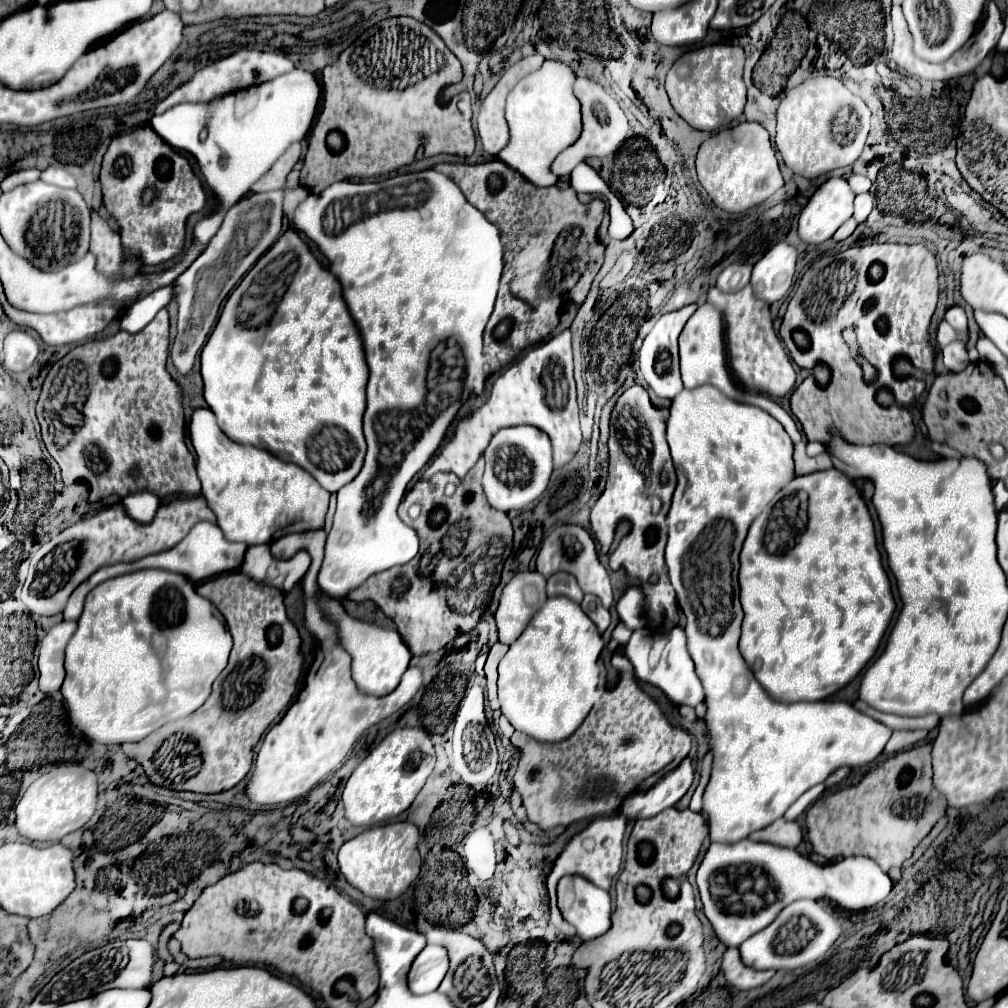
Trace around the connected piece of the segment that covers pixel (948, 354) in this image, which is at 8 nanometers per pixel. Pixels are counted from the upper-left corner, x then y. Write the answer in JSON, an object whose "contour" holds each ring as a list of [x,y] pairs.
{"contour":[[[951,342],[949,346],[945,346],[941,350],[941,354],[943,354],[943,362],[949,364],[947,368],[953,370],[953,372],[959,372],[959,370],[963,370],[969,364],[967,348],[965,348],[963,342]]]}

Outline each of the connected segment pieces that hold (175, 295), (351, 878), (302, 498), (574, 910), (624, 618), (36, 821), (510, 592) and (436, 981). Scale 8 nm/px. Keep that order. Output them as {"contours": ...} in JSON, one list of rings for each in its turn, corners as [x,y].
{"contours":[[[[303,160],[295,164],[295,168],[287,176],[285,188],[279,192],[263,192],[263,194],[251,194],[243,200],[239,200],[225,216],[223,226],[219,232],[211,238],[207,250],[185,270],[175,284],[161,288],[159,292],[153,292],[141,300],[137,300],[123,316],[121,316],[121,328],[125,332],[139,332],[161,308],[165,308],[171,300],[179,304],[179,330],[177,340],[171,346],[171,360],[179,374],[189,374],[193,370],[195,358],[199,350],[203,348],[211,326],[217,322],[219,308],[223,300],[229,296],[229,292],[241,282],[241,278],[253,268],[253,264],[275,244],[275,240],[281,236],[283,228],[283,196],[285,190],[293,190],[299,186],[299,174],[303,168]]],[[[393,822],[369,828],[339,848],[339,868],[351,886],[379,900],[399,898],[419,876],[421,856],[417,850],[419,830],[411,822]]],[[[199,408],[193,412],[189,434],[197,452],[197,474],[203,486],[201,494],[207,500],[209,508],[215,512],[217,524],[227,540],[255,546],[255,544],[271,544],[277,538],[287,536],[291,532],[323,528],[331,494],[319,488],[319,482],[307,470],[291,462],[283,462],[267,450],[229,440],[227,434],[217,426],[217,418],[209,408]]],[[[563,876],[557,884],[557,904],[561,916],[575,926],[581,940],[601,936],[611,928],[609,892],[591,884],[583,876]]],[[[633,586],[627,588],[625,594],[617,602],[617,614],[621,624],[625,624],[631,630],[637,630],[643,626],[643,608],[645,608],[645,594],[641,588]]],[[[79,764],[53,766],[41,774],[23,794],[15,806],[17,830],[21,836],[39,842],[59,842],[69,832],[81,828],[95,812],[97,806],[97,774],[81,768]]],[[[519,572],[503,588],[495,622],[499,630],[499,642],[511,644],[521,636],[531,616],[543,604],[545,578],[539,572]]],[[[427,944],[419,956],[413,960],[409,970],[409,990],[413,994],[429,994],[435,992],[447,974],[449,958],[443,946]]]]}

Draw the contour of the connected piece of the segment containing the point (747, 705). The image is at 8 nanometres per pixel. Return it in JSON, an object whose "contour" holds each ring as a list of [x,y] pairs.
{"contour":[[[699,386],[693,390],[683,390],[679,396],[673,398],[671,404],[671,416],[667,420],[667,442],[671,448],[671,456],[673,456],[673,464],[675,464],[675,472],[677,472],[677,488],[673,494],[673,504],[669,510],[669,542],[665,548],[665,562],[669,568],[669,578],[671,584],[677,592],[677,602],[683,610],[683,614],[687,616],[687,626],[685,626],[685,634],[687,634],[687,650],[695,662],[695,672],[703,682],[705,688],[705,702],[707,702],[707,728],[711,734],[711,750],[715,754],[713,760],[713,772],[711,772],[711,780],[705,788],[703,794],[703,812],[709,818],[709,826],[711,826],[711,840],[713,842],[723,842],[723,844],[733,844],[737,840],[743,840],[749,836],[749,832],[761,830],[765,826],[769,826],[771,822],[775,822],[777,818],[781,818],[785,814],[785,810],[811,786],[823,782],[833,770],[837,770],[839,766],[865,766],[869,762],[873,762],[885,748],[887,740],[891,738],[891,728],[873,720],[871,716],[861,714],[859,710],[855,710],[849,702],[843,700],[823,700],[823,702],[793,702],[793,704],[785,704],[785,702],[777,702],[773,698],[767,696],[767,692],[759,686],[759,682],[755,680],[753,672],[747,668],[743,656],[739,654],[737,642],[739,642],[739,634],[741,634],[741,620],[743,620],[743,610],[739,604],[739,582],[737,582],[737,572],[739,572],[739,552],[743,546],[743,540],[747,536],[747,530],[751,526],[751,522],[759,516],[759,512],[769,504],[771,496],[775,496],[779,492],[779,488],[787,486],[793,478],[795,478],[795,466],[793,466],[793,442],[787,436],[787,432],[783,428],[779,428],[779,422],[775,422],[775,418],[767,412],[763,412],[757,406],[751,404],[741,404],[735,402],[731,398],[727,398],[723,392],[719,392],[715,386]]]}

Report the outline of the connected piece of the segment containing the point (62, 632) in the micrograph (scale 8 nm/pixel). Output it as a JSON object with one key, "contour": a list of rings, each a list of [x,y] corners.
{"contour":[[[59,622],[51,630],[53,634],[47,632],[47,636],[39,644],[39,658],[37,658],[37,668],[39,668],[39,688],[45,694],[57,692],[63,684],[65,670],[63,670],[63,656],[65,656],[65,646],[69,638],[73,636],[77,628],[77,622]]]}

